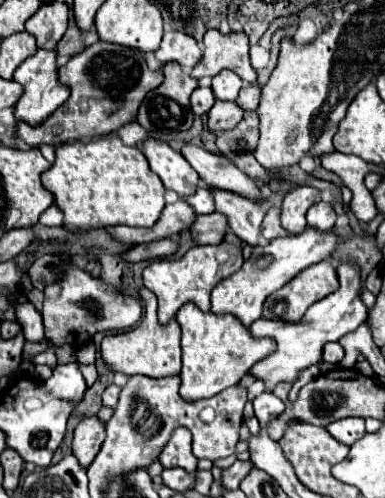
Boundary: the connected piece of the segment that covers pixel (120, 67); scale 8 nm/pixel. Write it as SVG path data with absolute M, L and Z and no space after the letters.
M96 42L80 54L72 56L70 62L58 70L58 78L62 78L64 86L70 86L70 98L40 126L16 126L18 136L30 148L38 148L40 144L60 146L64 142L112 134L124 124L134 122L142 98L146 98L150 90L162 84L160 70L148 70L142 54L136 54L126 46L106 42Z

